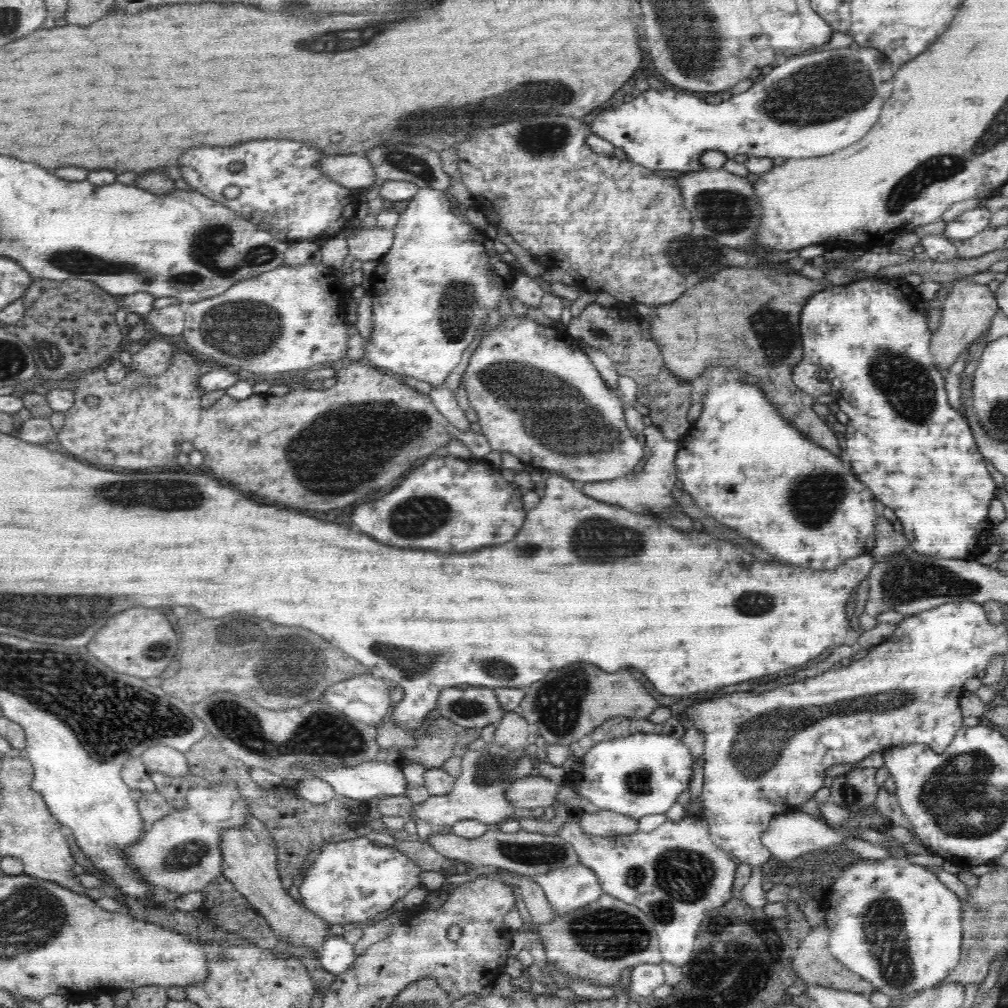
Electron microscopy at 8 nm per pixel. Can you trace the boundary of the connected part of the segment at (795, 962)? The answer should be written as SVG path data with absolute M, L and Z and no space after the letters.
M822 923L812 928L810 933L803 938L800 943L798 952L792 960L792 968L797 972L800 982L805 984L813 984L814 986L822 986L833 988L834 990L842 990L844 992L858 993L862 995L870 995L875 991L874 985L864 980L861 976L854 974L848 970L839 960L836 960L829 951L829 930Z

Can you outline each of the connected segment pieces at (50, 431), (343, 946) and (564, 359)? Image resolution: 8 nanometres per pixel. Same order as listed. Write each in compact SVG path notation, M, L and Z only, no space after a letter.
M32 417L21 423L20 428L14 434L18 439L32 444L39 444L50 451L64 452L57 441L57 433L50 425L49 417Z
M332 933L324 940L317 954L321 967L334 975L352 968L354 960L357 959L354 945L348 943L343 936Z
M512 312L510 316L503 318L500 324L488 332L487 335L482 336L476 350L471 355L464 374L462 374L461 381L465 383L469 405L476 411L478 423L493 450L510 452L510 454L517 456L525 465L532 465L533 468L542 470L546 474L560 474L568 480L578 480L578 482L604 482L622 478L622 476L632 473L634 468L636 468L636 464L644 456L644 450L642 449L644 446L643 437L633 435L625 422L626 405L621 400L621 395L616 393L616 391L612 391L606 385L588 355L582 351L577 341L566 330L540 325L530 319L530 317L519 317Z

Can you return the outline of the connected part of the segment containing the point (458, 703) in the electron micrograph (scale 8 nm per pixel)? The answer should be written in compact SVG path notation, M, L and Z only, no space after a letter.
M484 686L469 687L466 690L460 690L458 687L444 688L438 702L436 702L434 711L434 714L440 714L462 728L478 730L488 726L488 724L496 724L507 713L500 707L494 690Z

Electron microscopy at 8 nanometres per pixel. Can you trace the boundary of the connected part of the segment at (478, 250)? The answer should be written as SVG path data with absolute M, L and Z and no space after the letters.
M423 188L409 201L410 204L408 204L405 212L399 216L393 228L394 242L390 250L378 259L379 265L372 275L370 295L372 298L373 327L370 339L365 340L363 362L374 366L376 369L385 368L400 375L412 376L418 380L426 381L434 388L443 385L444 380L448 378L448 374L460 364L460 358L462 358L464 350L472 344L478 326L482 326L482 323L490 316L490 312L498 310L500 300L504 296L504 290L509 290L509 294L511 294L509 300L516 300L516 296L512 292L512 286L514 286L514 278L517 273L512 265L506 264L500 259L499 253L494 249L493 239L490 239L484 231L474 229L466 218L458 216L452 211L453 201L450 196L433 188Z

